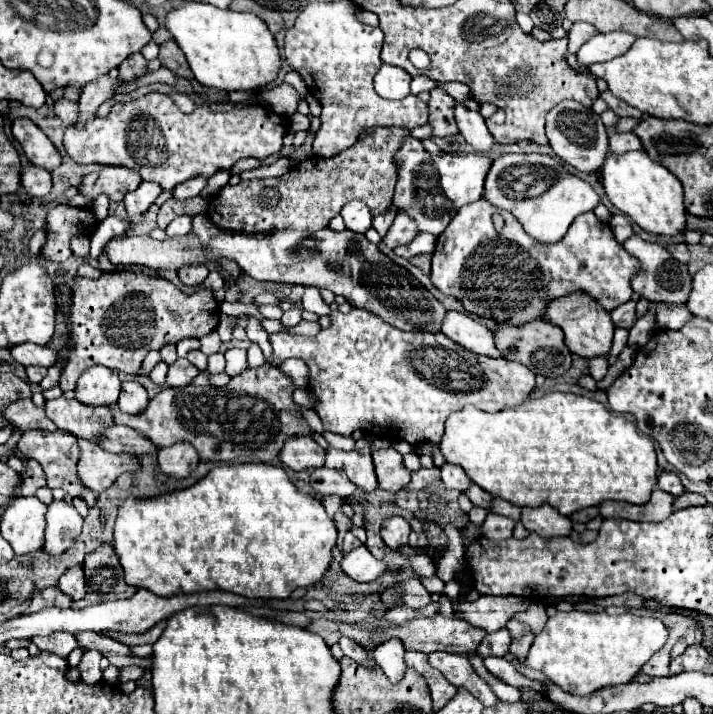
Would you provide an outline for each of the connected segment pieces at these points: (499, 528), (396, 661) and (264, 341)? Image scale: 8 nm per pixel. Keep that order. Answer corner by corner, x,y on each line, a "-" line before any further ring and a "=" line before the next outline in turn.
490,512
482,524
482,536
486,536
488,540
506,540
512,538
512,530
514,530
514,520
494,514
=
390,640
390,642
384,642
382,646
376,646
374,650
372,650
372,656
374,656
374,660
378,662
378,666
384,670
384,674
388,676
388,680
392,682
392,684
396,684
402,676
404,676
404,672
406,672
406,662
404,662
404,646
402,646
402,642
394,642
394,640
=
246,314
246,332
248,332
250,342
258,344
258,346
262,348
264,356
266,356
266,358
270,358
270,354
272,354
272,346
270,346
268,332
264,330
262,322
260,322
258,318
254,318
254,316
248,316
248,314

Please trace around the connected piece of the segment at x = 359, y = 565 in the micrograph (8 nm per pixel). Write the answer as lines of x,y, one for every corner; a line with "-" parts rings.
360,546
348,554
344,554
342,570
356,582
374,582
386,572
388,564
384,560
376,560
366,546

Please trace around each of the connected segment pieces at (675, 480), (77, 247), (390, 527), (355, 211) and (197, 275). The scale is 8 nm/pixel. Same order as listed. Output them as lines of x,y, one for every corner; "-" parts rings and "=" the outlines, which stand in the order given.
660,472
658,488
662,488
664,492
668,492
672,496
680,496
684,492
684,486
682,486
678,474
674,474
674,472
=
76,236
74,240
70,240
72,253
77,257
84,257
90,250
90,238
88,236
=
390,516
382,524
382,540
392,550
408,546
408,534
410,534
410,524
402,516
=
348,202
340,214
346,228
352,232
364,234
368,228
372,228
372,214
364,202
=
202,264
200,266
184,266
184,268
178,270
178,278
184,286
200,286
206,280
208,272
210,270

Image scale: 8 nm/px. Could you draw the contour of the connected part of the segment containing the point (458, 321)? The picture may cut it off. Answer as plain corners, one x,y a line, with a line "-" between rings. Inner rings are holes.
448,312
446,322
442,324
442,332
450,340
458,342
460,346
464,346
474,354
488,358
502,358
502,352
494,344
494,334
466,314

